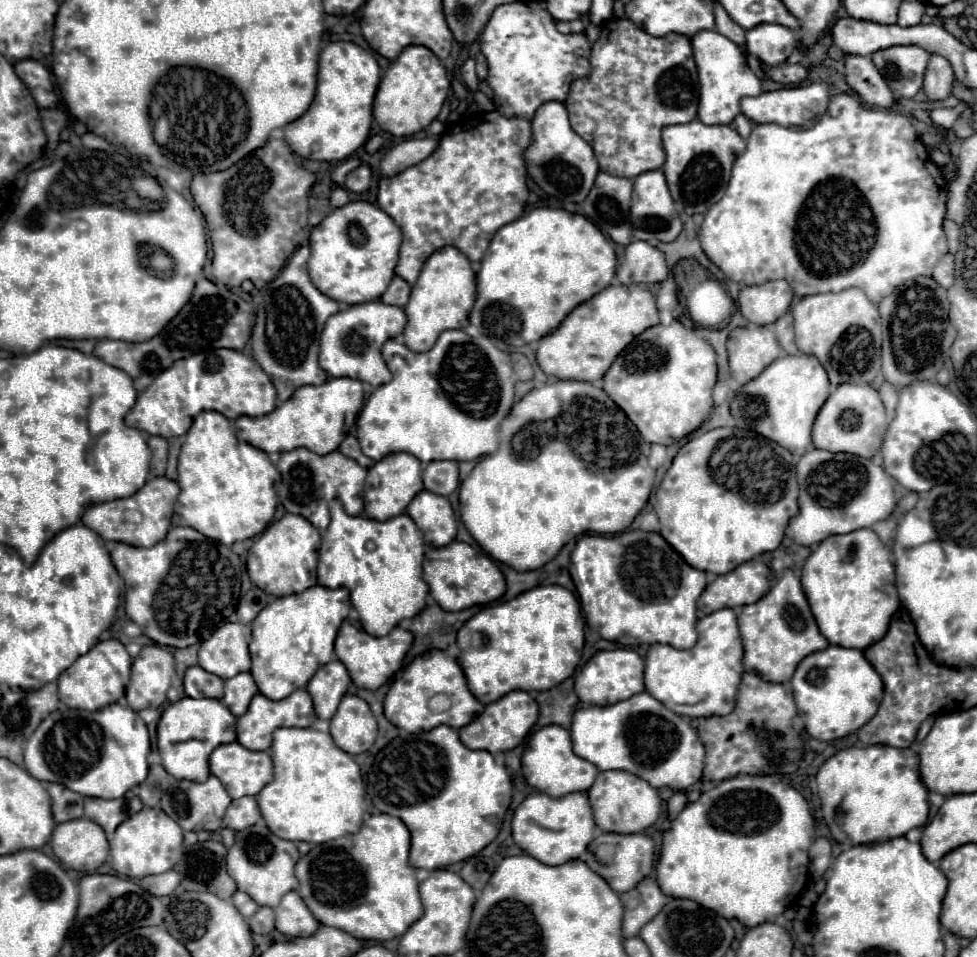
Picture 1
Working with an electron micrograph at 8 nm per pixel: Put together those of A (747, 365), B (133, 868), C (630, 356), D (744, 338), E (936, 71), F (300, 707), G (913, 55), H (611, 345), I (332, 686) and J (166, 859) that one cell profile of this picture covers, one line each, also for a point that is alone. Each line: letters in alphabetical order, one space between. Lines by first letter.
A D
B J
C
E
F
G
H
I

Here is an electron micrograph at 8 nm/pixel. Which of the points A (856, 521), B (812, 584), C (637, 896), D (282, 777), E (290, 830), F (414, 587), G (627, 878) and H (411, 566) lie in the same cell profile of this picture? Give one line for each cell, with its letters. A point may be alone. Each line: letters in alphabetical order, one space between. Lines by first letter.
A
B
C
D E
F H
G

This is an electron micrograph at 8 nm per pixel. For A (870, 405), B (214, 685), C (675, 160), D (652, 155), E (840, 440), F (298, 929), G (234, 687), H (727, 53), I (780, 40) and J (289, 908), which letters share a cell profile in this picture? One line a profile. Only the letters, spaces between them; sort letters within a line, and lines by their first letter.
A E
B
C
D
F J
G
H
I

